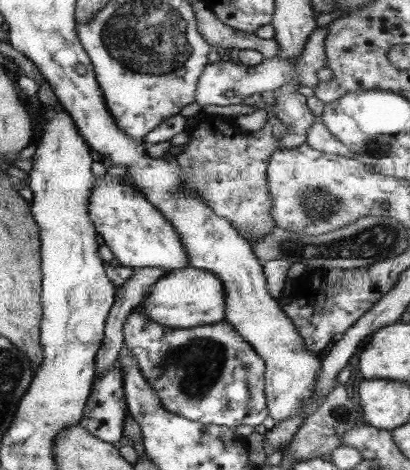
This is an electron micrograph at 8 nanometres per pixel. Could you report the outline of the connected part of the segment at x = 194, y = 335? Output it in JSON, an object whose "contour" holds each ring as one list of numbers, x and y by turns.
{"contour":[[137,305,123,323,124,347,135,357,141,374,157,393,165,410,202,425,235,428,240,424,259,426,268,416,265,396,265,361,226,321,201,325,194,330,171,329,152,321]]}

